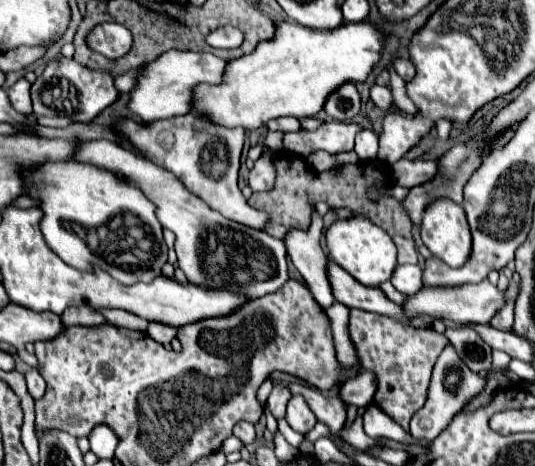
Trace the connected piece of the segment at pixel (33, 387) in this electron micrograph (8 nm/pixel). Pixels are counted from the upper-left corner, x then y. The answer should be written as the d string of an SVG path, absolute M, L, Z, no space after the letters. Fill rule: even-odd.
M30 370L30 372L24 374L24 376L26 376L26 382L28 382L28 392L32 394L34 400L40 400L40 398L44 396L44 392L46 392L46 382L44 382L44 378L42 378L36 370Z

